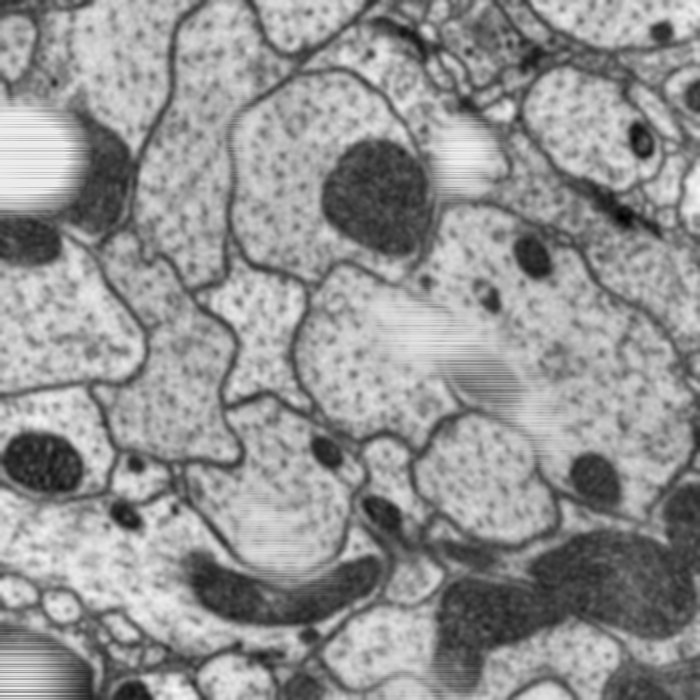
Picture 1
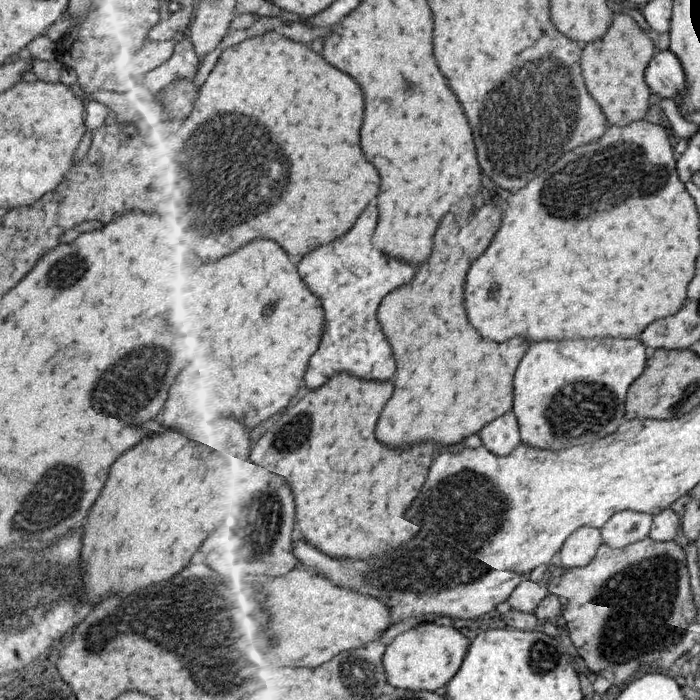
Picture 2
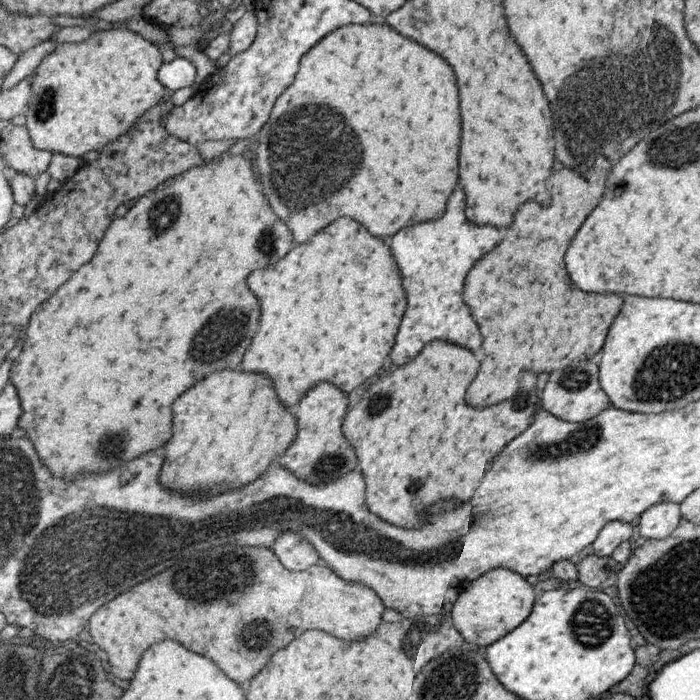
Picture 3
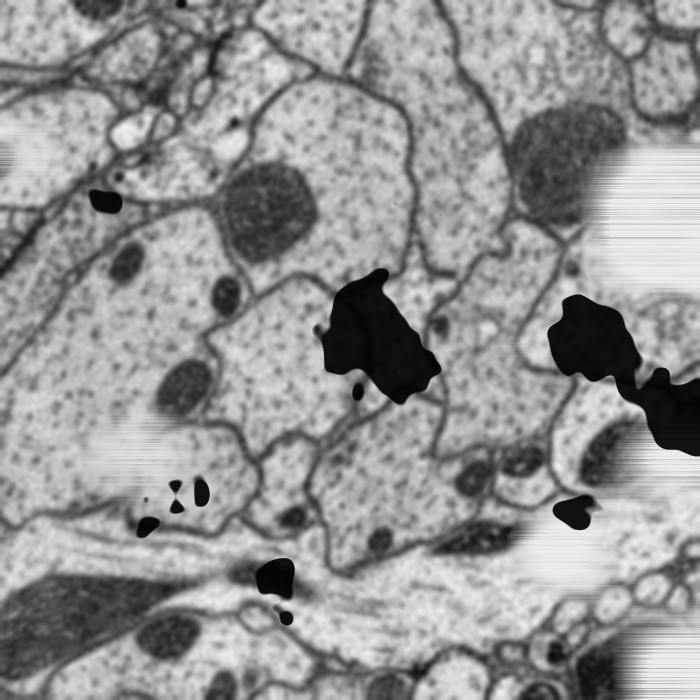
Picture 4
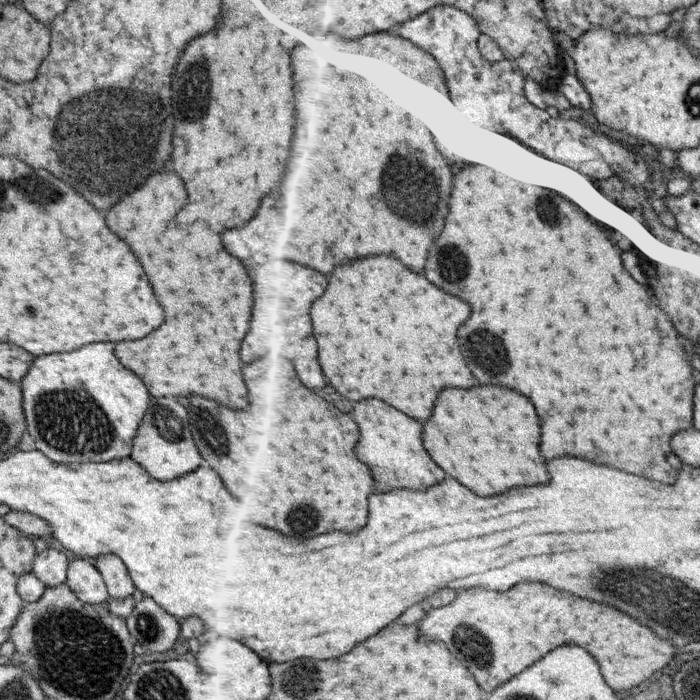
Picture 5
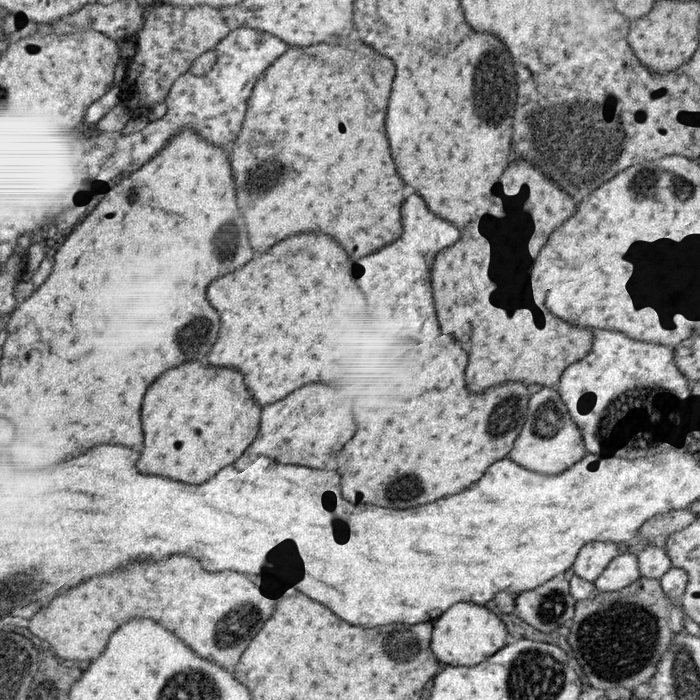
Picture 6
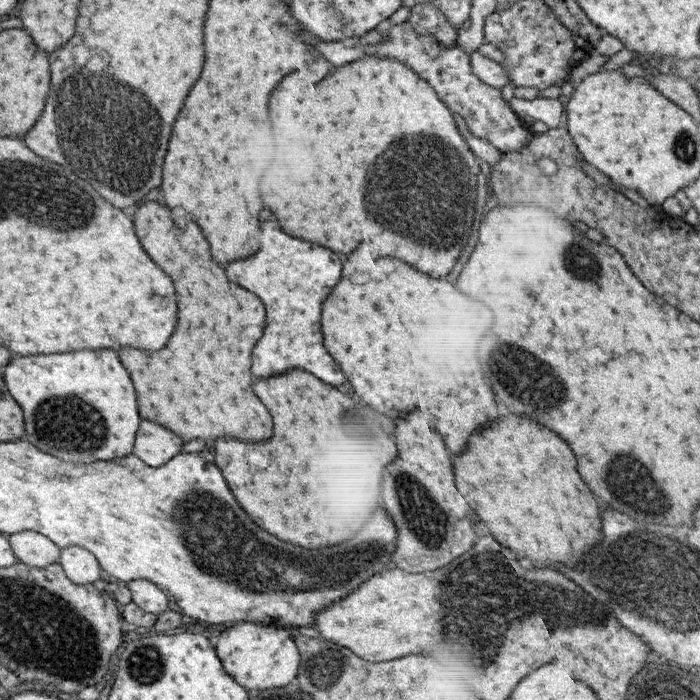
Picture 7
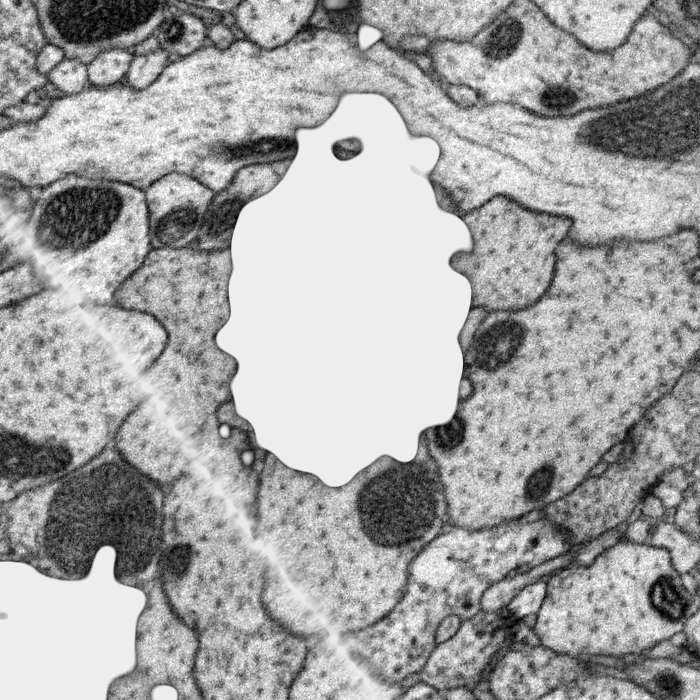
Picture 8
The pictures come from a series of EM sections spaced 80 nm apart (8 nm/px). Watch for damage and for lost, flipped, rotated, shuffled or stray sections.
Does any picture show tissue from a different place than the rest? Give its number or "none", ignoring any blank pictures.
none

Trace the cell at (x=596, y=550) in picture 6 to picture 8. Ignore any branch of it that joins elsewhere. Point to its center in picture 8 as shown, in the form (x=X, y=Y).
(x=143, y=70)

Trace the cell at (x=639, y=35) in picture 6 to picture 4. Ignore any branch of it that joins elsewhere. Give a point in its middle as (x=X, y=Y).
(x=664, y=80)

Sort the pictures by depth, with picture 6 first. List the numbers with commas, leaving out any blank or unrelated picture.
6, 5, 8, 4, 3, 1, 7, 2

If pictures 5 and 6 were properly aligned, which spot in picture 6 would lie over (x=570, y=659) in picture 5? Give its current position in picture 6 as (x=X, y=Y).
(x=138, y=640)

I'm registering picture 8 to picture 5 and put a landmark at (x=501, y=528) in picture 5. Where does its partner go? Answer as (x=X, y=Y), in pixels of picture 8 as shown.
(x=517, y=169)

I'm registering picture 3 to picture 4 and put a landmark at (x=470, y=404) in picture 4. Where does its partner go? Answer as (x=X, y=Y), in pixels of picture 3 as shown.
(x=509, y=347)

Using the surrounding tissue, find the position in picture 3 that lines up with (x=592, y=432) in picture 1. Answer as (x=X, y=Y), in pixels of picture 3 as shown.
(x=111, y=403)

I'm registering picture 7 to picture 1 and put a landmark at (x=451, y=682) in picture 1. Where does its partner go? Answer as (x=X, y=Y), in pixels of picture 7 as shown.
(x=470, y=653)

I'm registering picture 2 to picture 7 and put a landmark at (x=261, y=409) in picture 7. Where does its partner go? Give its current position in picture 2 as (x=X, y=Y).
(x=389, y=402)

